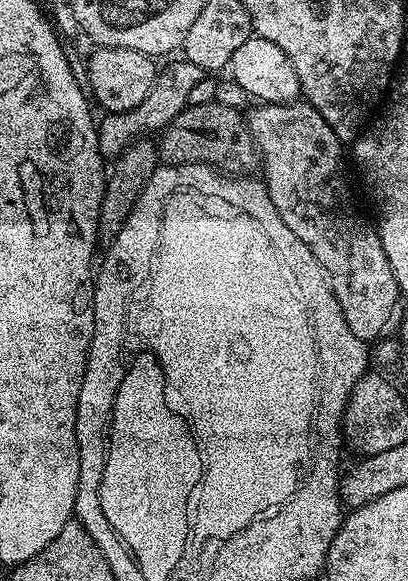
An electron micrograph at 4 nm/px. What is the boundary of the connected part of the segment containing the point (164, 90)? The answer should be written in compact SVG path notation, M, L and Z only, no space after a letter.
M188 61L173 63L170 67L162 66L157 72L155 84L147 97L140 102L135 110L121 112L110 112L103 115L103 119L98 122L97 140L99 141L102 156L116 157L130 146L137 138L139 131L154 131L154 133L164 130L167 125L167 117L172 117L182 110L183 107L183 86L199 82L207 73L199 69L199 65L191 65Z

